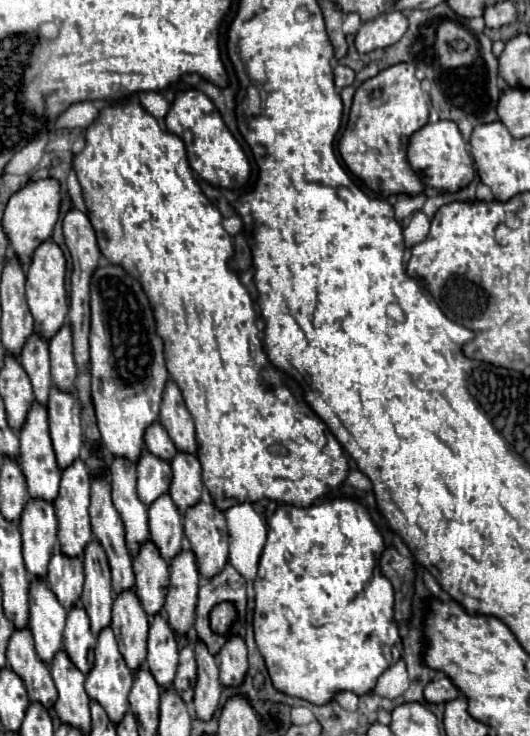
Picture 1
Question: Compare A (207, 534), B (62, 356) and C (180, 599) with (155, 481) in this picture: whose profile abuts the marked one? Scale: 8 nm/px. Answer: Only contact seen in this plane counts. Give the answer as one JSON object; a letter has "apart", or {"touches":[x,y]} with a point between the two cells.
{"A":"apart","B":"apart","C":"apart"}

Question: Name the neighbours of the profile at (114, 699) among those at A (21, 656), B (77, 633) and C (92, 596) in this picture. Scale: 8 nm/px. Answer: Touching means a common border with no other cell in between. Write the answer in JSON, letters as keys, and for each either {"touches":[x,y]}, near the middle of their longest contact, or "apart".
{"A":"apart","B":{"touches":[94,654]},"C":{"touches":[102,627]}}

